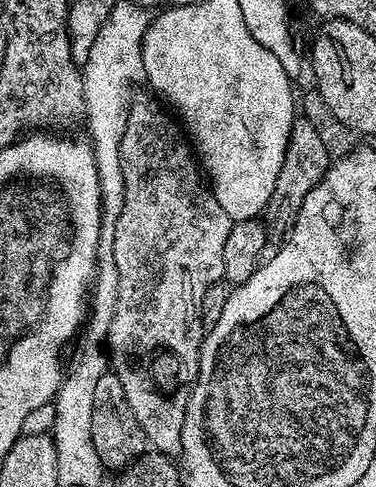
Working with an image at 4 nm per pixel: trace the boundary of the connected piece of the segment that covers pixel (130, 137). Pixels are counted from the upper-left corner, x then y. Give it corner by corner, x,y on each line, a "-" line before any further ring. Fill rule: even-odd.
136,99
131,102
128,107
125,133
121,139
121,169
125,185
124,202
116,215
115,225
110,236
110,254
114,257
114,263
117,264
118,271
118,295
113,322
110,323
106,349
111,357
111,372
118,375
118,379
122,383
122,391
126,391
126,399
130,403
130,411
134,411
134,419
138,419
138,423
142,423
142,431
146,431
149,446
157,453
176,455
179,454
180,444
182,443
182,423
186,417
188,391
196,382
198,367
200,366
200,342
204,340
205,335
203,323
200,321
202,299
207,289
223,278
224,264
222,263
222,251
226,248
226,239
230,235
234,223
230,219
230,215
226,215
226,211
222,211
222,203
218,203
218,199
206,184
197,158
194,156
194,150
186,140
181,126
175,120
172,122
155,105
157,102
155,100
152,101
138,101

